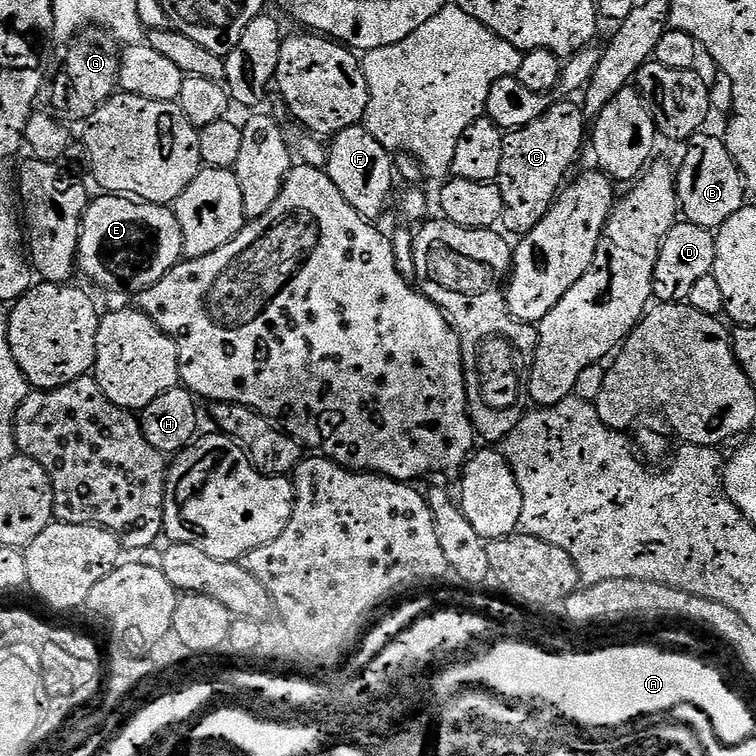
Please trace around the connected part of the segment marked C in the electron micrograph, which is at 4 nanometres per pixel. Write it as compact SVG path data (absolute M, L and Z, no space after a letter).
M553 103L542 118L530 122L530 126L515 129L507 137L504 145L504 170L503 179L508 179L508 188L503 189L504 207L506 209L507 223L512 223L520 231L520 234L533 232L542 222L542 218L552 208L552 202L556 199L565 183L564 175L572 168L572 163L576 160L576 155L580 152L580 147L586 144L586 120L585 109L576 104L556 104Z

